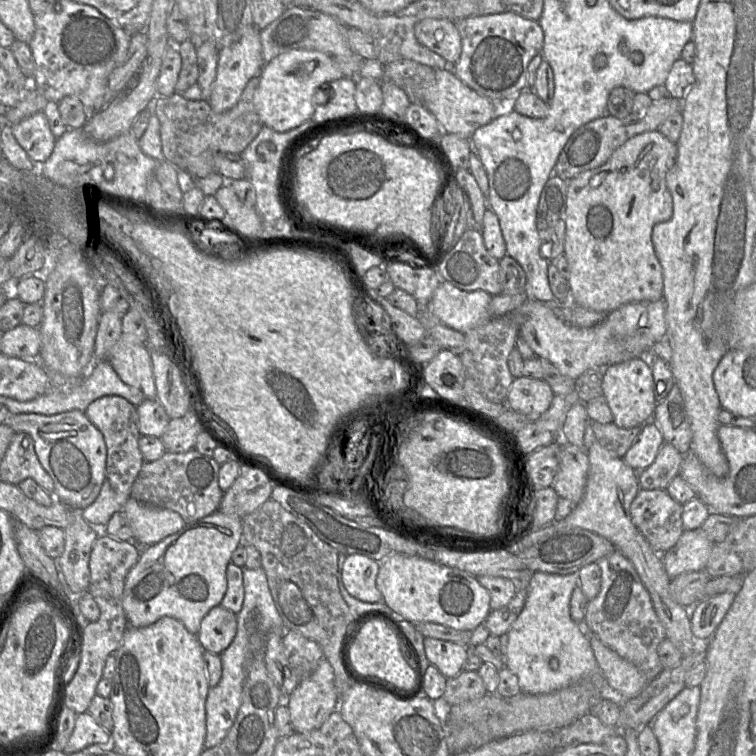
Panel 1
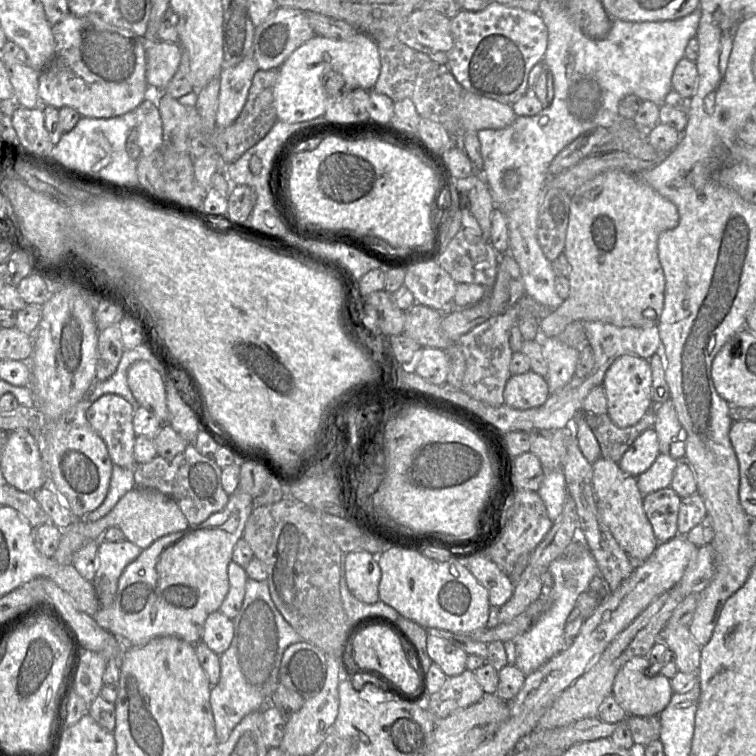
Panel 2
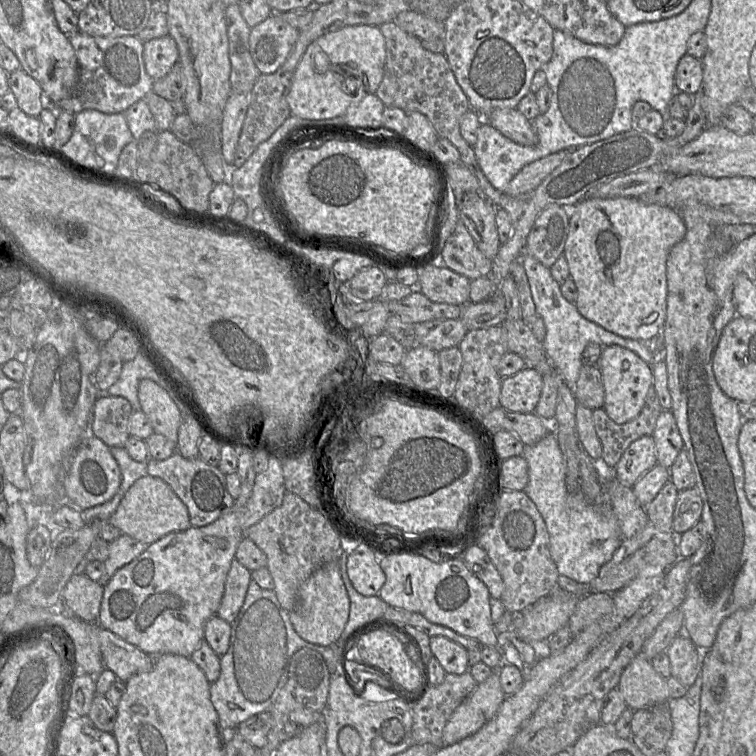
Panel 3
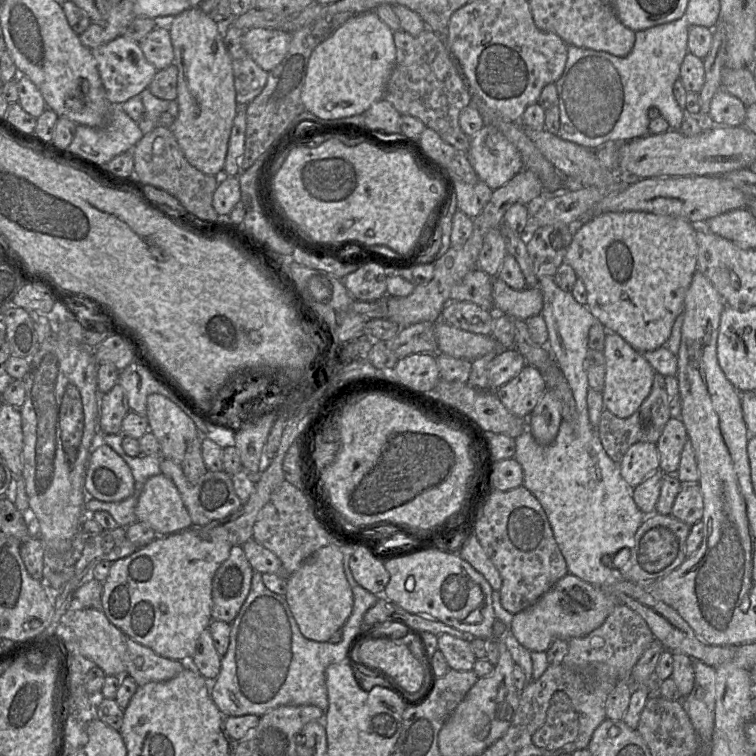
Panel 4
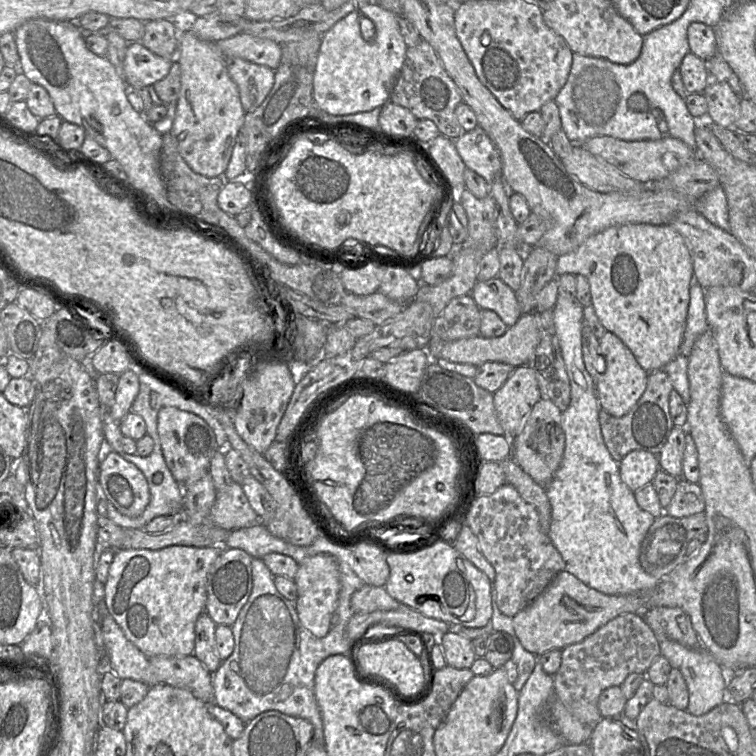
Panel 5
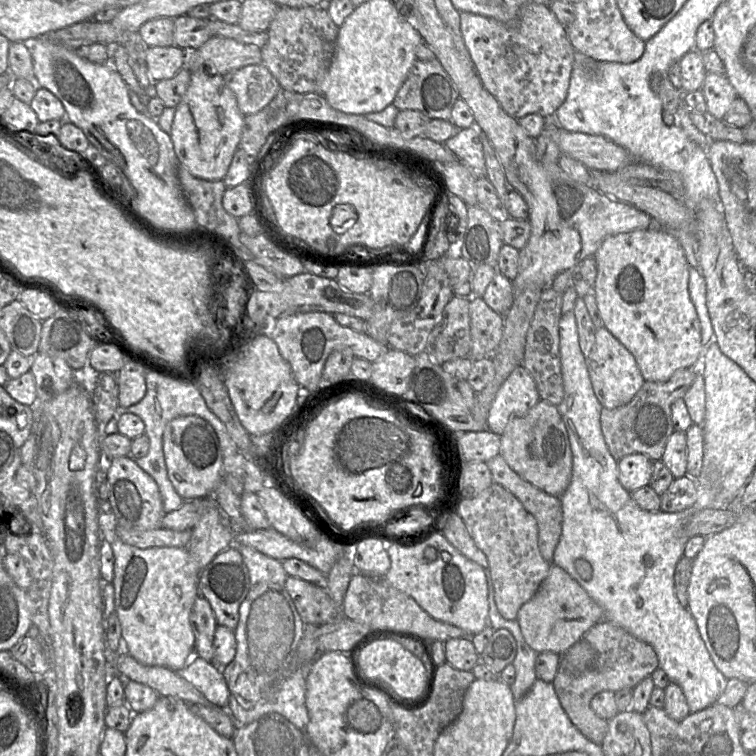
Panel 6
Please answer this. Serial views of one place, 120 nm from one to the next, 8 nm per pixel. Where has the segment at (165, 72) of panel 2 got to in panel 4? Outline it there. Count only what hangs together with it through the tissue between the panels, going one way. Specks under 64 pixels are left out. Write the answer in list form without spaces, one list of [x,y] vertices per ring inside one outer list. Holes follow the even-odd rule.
[[[158,24],[139,43],[145,59],[158,71],[173,64],[174,52],[166,25]]]

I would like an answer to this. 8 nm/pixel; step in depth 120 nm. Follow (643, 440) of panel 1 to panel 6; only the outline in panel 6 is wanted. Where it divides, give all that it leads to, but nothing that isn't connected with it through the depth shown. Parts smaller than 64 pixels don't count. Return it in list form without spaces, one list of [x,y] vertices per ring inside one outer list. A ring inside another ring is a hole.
[[[642,453],[622,457],[617,463],[618,480],[628,492],[650,484],[653,461]]]

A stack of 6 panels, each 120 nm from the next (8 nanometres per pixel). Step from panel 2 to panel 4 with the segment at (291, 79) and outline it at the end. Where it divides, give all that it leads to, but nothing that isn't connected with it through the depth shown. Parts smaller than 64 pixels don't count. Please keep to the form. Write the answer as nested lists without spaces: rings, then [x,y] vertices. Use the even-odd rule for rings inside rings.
[[[375,11],[354,15],[312,52],[301,94],[305,110],[323,120],[337,120],[363,115],[372,104],[384,98],[395,66],[396,47],[392,31]]]

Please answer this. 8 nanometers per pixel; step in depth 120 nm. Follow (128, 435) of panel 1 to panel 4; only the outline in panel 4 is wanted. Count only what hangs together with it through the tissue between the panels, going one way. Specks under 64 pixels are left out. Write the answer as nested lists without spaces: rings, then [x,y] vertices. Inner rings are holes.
[[[116,383],[109,392],[99,396],[99,432],[119,434],[129,411],[126,391]]]

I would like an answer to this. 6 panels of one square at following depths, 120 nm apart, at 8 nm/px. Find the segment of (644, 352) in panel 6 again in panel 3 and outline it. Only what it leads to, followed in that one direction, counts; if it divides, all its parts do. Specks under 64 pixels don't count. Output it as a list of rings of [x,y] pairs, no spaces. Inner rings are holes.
[[[586,197],[577,203],[570,210],[570,228],[564,248],[564,256],[567,260],[570,277],[574,280],[577,287],[577,300],[575,305],[578,311],[586,319],[600,325],[608,331],[611,331],[621,337],[639,340],[644,343],[653,341],[661,334],[667,314],[667,259],[670,250],[679,243],[686,234],[685,223],[679,213],[674,208],[648,204],[639,198],[619,197],[619,198],[594,198]]]

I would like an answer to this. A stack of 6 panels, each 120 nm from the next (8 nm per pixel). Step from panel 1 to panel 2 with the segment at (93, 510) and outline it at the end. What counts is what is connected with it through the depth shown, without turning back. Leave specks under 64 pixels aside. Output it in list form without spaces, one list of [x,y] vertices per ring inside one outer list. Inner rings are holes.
[[[113,464],[109,489],[104,501],[97,509],[80,519],[94,522],[107,515],[118,501],[135,487],[134,471],[135,469],[127,469]]]

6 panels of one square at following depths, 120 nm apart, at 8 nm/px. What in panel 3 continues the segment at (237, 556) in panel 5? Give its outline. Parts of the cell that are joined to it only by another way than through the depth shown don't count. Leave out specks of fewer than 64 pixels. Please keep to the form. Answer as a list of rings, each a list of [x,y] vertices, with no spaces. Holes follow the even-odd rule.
[[[234,558],[227,574],[224,594],[216,612],[219,618],[228,623],[233,622],[244,603],[251,580],[251,571]]]

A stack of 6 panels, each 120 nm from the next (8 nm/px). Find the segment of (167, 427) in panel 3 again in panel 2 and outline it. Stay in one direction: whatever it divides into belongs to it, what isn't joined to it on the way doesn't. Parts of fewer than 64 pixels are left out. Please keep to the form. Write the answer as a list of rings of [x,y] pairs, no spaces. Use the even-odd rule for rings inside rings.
[[[147,361],[134,362],[127,370],[127,384],[138,404],[169,424],[165,380]]]

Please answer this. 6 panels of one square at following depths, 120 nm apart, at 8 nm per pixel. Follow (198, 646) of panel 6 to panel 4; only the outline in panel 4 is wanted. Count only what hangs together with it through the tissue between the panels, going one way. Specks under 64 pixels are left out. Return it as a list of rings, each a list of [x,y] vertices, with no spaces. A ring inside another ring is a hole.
[[[205,629],[197,642],[190,665],[204,678],[216,680],[221,669],[222,657],[218,654],[209,629]]]

